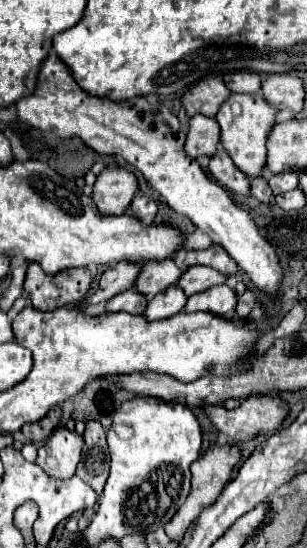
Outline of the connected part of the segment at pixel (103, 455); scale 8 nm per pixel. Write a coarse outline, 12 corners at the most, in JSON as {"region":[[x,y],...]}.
{"region":[[86,420],[76,476],[98,494],[110,474],[106,430]]}

